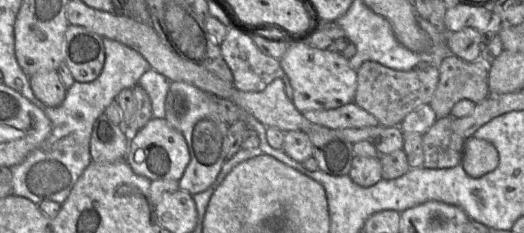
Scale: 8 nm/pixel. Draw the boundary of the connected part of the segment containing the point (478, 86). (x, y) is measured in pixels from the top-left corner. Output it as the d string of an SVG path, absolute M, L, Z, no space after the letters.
M450 53L440 63L438 69L438 84L429 103L437 118L449 116L453 106L462 99L468 99L477 104L490 96L488 67L482 61L467 62Z

